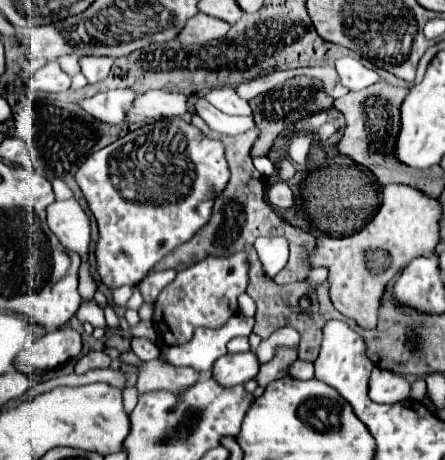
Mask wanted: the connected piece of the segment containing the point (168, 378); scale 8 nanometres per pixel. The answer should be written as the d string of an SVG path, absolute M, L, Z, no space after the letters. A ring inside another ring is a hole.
M125 353L123 361L139 365L139 379L137 379L139 393L155 391L155 389L183 391L185 387L191 387L193 383L199 381L199 373L195 369L171 367L167 363L161 363L159 359L143 363L135 357L135 353Z

